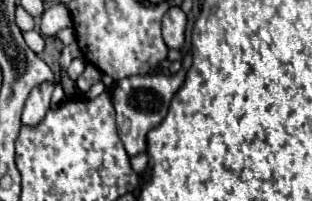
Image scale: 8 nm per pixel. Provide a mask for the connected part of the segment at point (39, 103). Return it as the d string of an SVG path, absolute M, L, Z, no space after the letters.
M40 83L40 87L34 87L30 97L26 99L24 113L22 113L22 123L24 125L38 125L46 111L50 109L50 97L54 91L54 83Z

